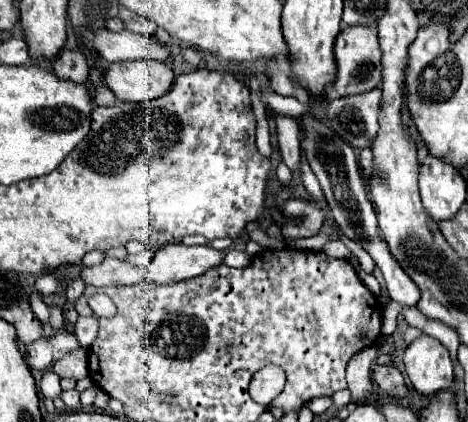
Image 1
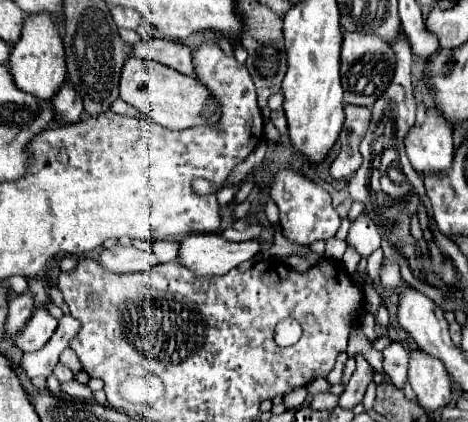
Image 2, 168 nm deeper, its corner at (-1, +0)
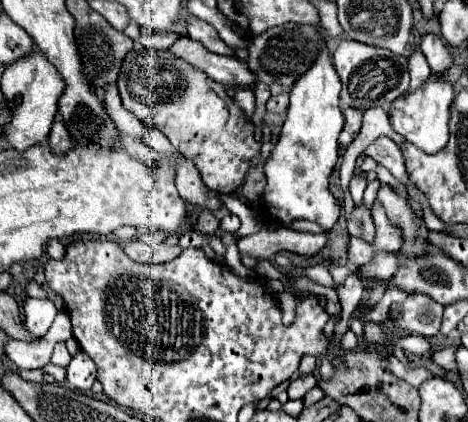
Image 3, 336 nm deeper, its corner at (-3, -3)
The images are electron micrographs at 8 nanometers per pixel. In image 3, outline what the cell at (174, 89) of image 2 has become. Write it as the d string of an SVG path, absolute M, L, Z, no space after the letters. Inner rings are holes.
M140 48L124 58L118 90L124 108L142 124L160 130L178 152L190 158L208 188L230 194L242 184L250 160L260 152L260 144L254 140L254 128L246 124L246 116L232 112L232 104L228 106L226 90L220 86L218 94L216 84L204 72L176 60L170 52L148 52Z

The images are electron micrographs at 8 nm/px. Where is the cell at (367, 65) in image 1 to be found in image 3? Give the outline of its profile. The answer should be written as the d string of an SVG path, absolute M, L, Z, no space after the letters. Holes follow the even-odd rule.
M342 40L332 56L334 68L342 80L340 100L344 106L358 110L368 110L372 106L382 106L384 110L408 90L408 58L394 54L386 48L376 48L356 40Z

